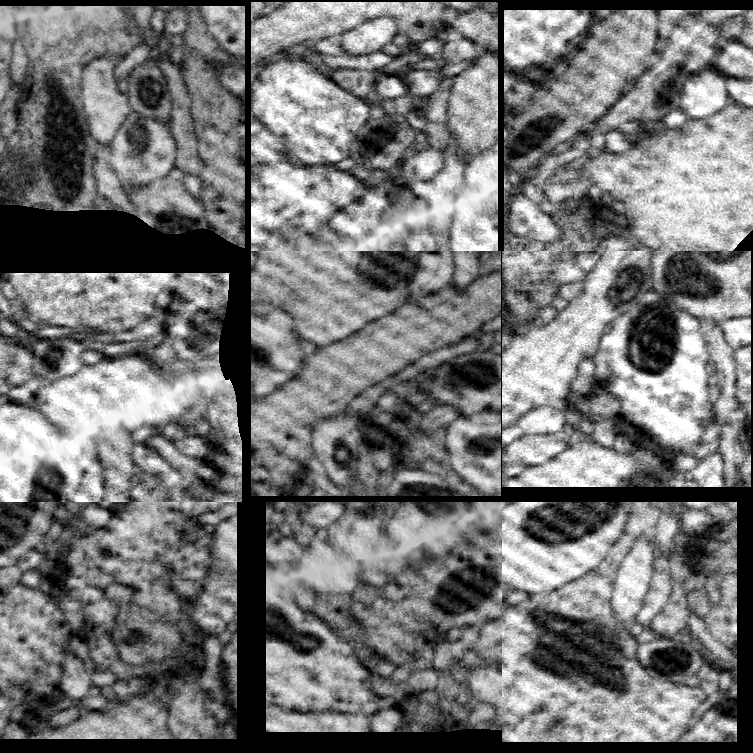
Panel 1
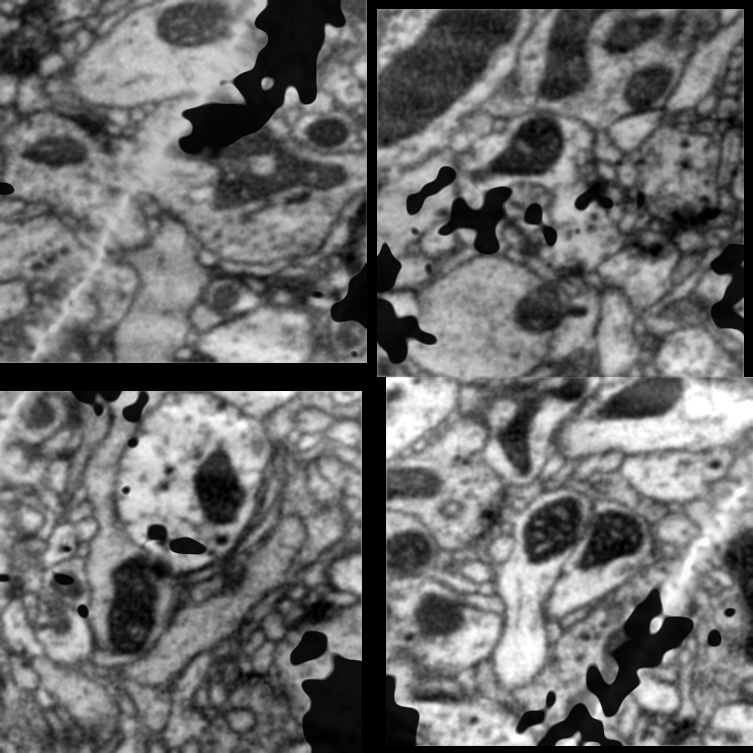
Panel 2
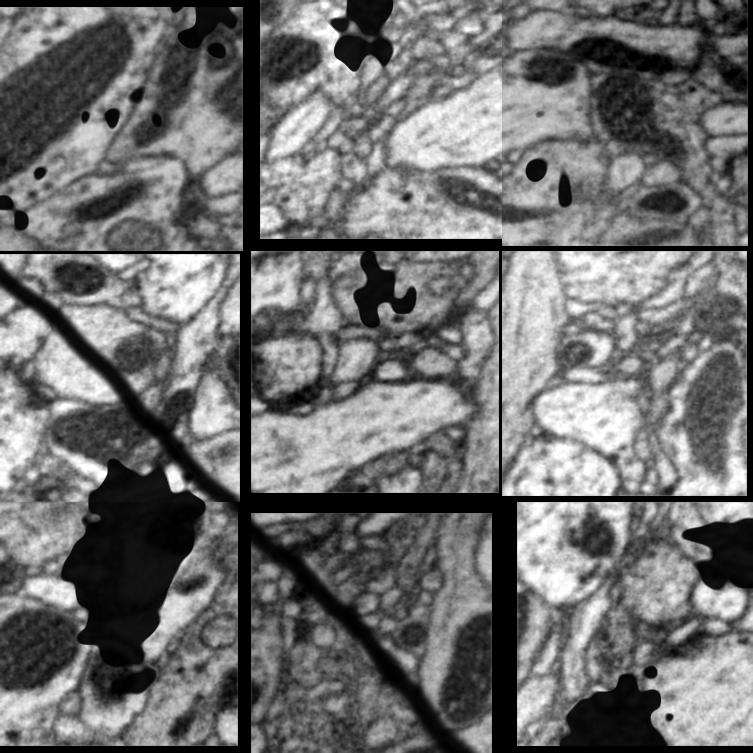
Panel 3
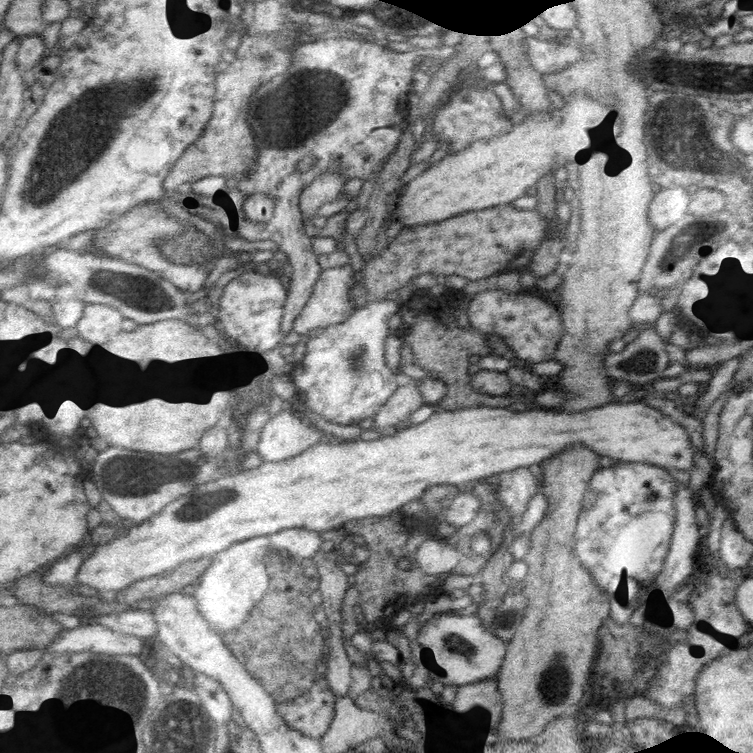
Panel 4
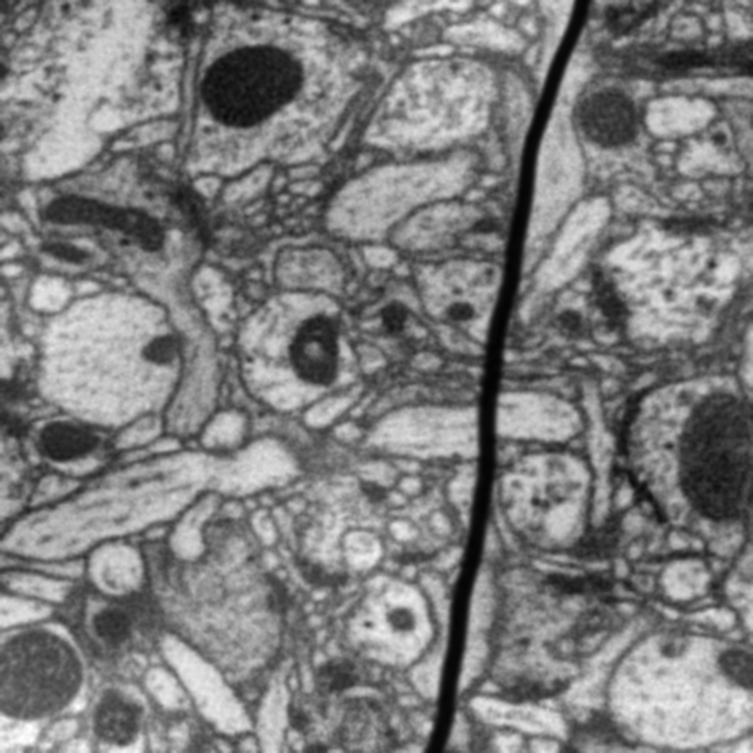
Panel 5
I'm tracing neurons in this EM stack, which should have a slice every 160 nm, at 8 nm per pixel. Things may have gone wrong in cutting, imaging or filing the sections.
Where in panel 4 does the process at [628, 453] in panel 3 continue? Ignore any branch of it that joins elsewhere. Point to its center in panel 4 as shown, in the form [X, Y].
[322, 489]

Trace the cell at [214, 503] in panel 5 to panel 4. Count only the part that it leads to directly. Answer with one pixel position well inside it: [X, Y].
[238, 578]

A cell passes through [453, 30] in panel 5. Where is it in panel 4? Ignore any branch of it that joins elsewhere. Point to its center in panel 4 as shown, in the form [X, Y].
[547, 57]

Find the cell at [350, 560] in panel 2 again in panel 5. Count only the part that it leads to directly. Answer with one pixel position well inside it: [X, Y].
[685, 577]

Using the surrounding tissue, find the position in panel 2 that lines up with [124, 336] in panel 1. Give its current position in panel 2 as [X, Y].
[302, 276]

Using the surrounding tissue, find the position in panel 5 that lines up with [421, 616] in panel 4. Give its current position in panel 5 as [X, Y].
[377, 596]

